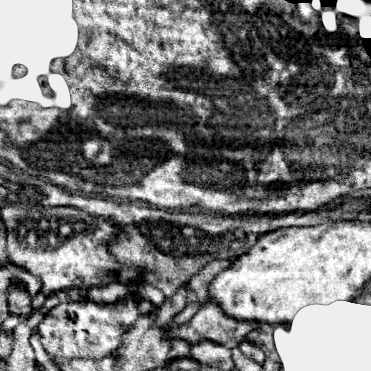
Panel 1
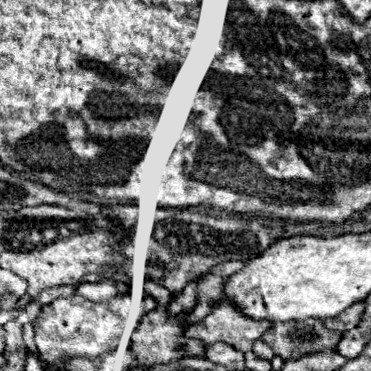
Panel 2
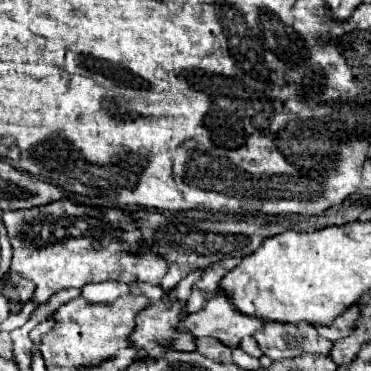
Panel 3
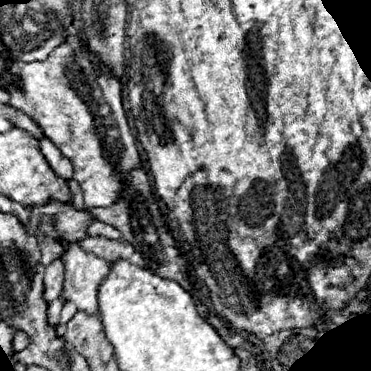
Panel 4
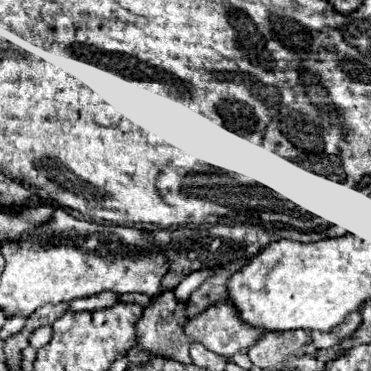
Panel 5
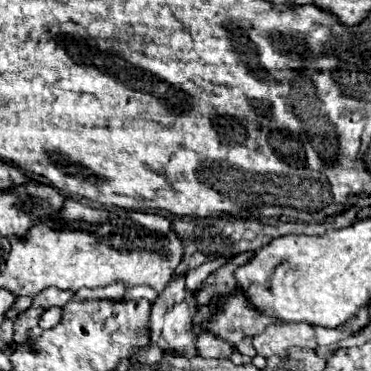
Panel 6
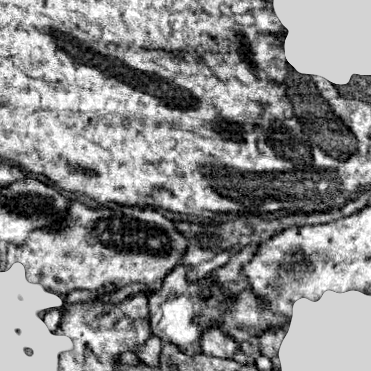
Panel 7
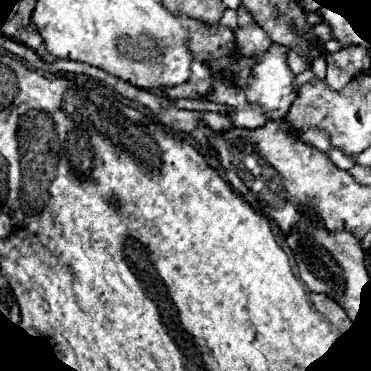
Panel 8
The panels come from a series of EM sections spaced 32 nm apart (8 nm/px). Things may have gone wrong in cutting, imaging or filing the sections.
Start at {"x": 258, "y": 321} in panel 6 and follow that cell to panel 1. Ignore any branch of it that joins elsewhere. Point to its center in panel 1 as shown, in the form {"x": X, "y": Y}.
{"x": 208, "y": 324}

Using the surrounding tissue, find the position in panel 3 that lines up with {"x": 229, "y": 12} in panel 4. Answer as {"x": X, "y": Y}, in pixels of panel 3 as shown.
{"x": 49, "y": 67}

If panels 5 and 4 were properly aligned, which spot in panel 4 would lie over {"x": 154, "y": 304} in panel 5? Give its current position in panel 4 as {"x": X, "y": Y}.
{"x": 79, "y": 210}

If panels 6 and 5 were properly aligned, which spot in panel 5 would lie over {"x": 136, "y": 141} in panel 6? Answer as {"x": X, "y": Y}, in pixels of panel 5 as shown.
{"x": 127, "y": 157}

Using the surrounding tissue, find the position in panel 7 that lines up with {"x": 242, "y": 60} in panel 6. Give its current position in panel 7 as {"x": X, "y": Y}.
{"x": 242, "y": 58}

